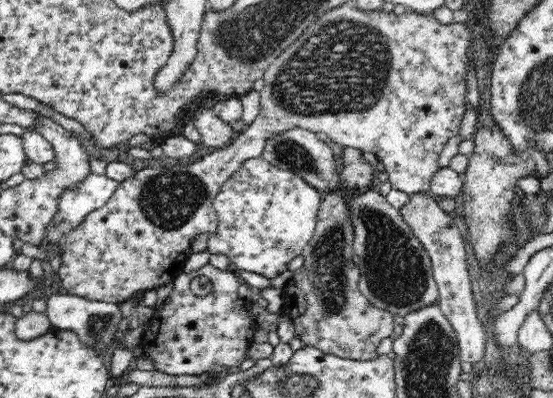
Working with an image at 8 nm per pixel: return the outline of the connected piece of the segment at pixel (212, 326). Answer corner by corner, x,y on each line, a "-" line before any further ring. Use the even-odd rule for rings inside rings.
210,263
197,268
196,270
179,274
174,280
172,294
163,302
162,306
155,310
153,317
149,320
147,329
138,336
139,346
142,353
148,355
154,364
154,370
182,376
182,374
219,374
230,366
238,365
248,352
252,344
254,330
257,324
254,323
248,304
238,297
238,288
242,282
239,276
234,275
230,270
220,270
-
196,276
206,276
212,282
212,294
200,298
190,292
190,280

